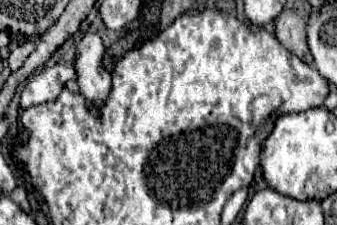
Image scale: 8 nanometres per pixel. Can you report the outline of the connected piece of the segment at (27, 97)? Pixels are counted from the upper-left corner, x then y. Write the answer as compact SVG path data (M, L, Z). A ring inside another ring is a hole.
M60 61L52 67L44 67L42 71L34 73L22 89L22 95L20 95L22 109L28 109L38 103L54 101L70 79L76 79L74 61Z

